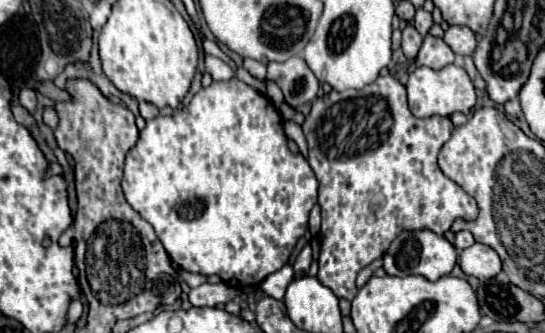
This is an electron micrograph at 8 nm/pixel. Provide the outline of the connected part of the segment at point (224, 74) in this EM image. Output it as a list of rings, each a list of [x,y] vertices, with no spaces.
[[[212,57],[212,61],[204,61],[204,67],[206,67],[206,73],[210,73],[214,81],[224,81],[224,79],[232,79],[234,77],[232,67],[226,65],[218,57]]]

